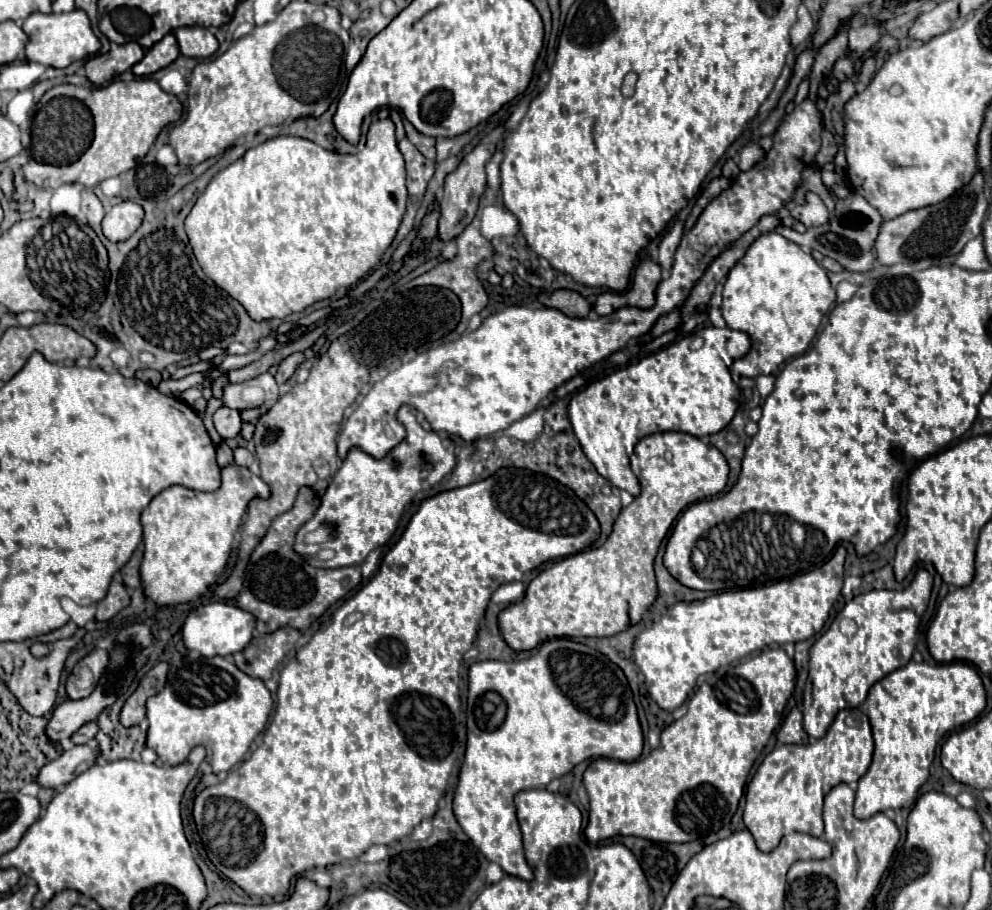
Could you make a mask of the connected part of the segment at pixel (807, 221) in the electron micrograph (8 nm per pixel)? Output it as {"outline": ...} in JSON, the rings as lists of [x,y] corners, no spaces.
{"outline":[[[808,192],[806,194],[806,206],[798,206],[798,204],[790,204],[790,214],[792,218],[796,218],[798,222],[802,222],[806,228],[812,228],[812,226],[820,226],[824,222],[828,222],[828,210],[826,206],[822,204],[820,196],[818,194],[812,194]]]}

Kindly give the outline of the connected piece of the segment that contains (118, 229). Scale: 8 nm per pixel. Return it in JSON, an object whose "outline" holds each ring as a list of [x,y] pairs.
{"outline":[[[122,202],[110,208],[110,212],[102,220],[102,232],[110,242],[128,240],[140,226],[144,218],[142,206],[134,202]]]}

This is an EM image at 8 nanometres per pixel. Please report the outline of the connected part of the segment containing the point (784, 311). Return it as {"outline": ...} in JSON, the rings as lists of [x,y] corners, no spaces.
{"outline":[[[768,232],[760,236],[744,254],[744,258],[730,270],[724,290],[722,290],[722,316],[728,324],[728,328],[742,330],[752,340],[752,350],[744,356],[734,360],[730,367],[732,373],[741,377],[756,378],[760,374],[774,374],[782,362],[786,362],[792,356],[802,354],[814,334],[818,332],[818,326],[824,318],[822,310],[830,310],[836,302],[836,290],[830,286],[826,270],[798,244],[786,240],[784,236],[776,232]]]}

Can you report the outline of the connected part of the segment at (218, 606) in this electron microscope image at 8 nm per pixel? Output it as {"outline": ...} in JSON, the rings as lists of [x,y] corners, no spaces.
{"outline":[[[212,602],[188,614],[182,626],[182,636],[188,650],[198,650],[202,656],[212,658],[212,656],[230,656],[240,652],[252,640],[254,628],[256,628],[256,618],[252,618],[252,614],[248,614],[246,610],[240,610],[236,604]]]}

